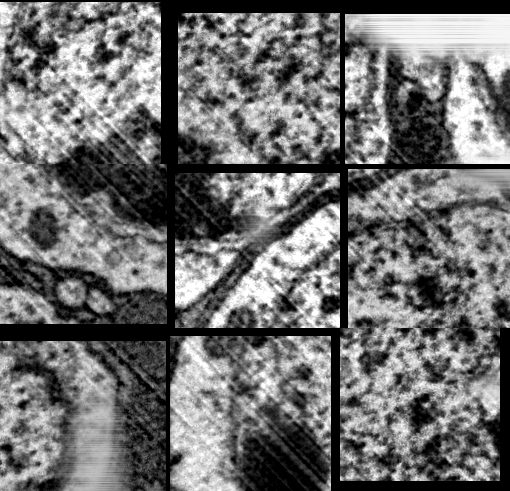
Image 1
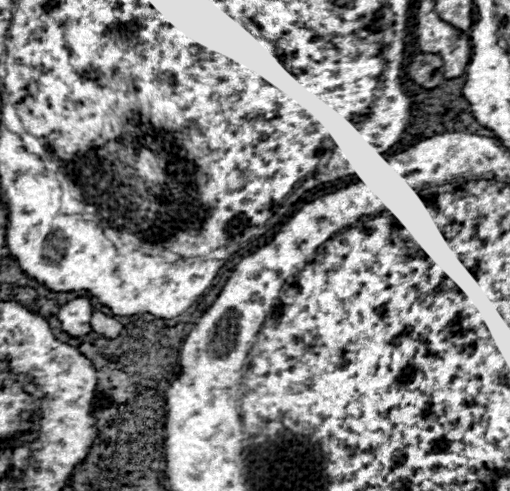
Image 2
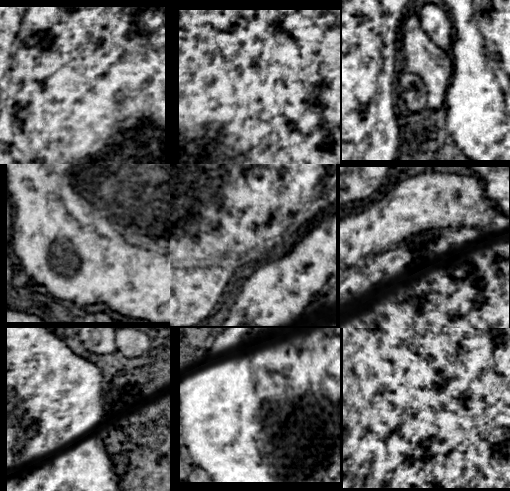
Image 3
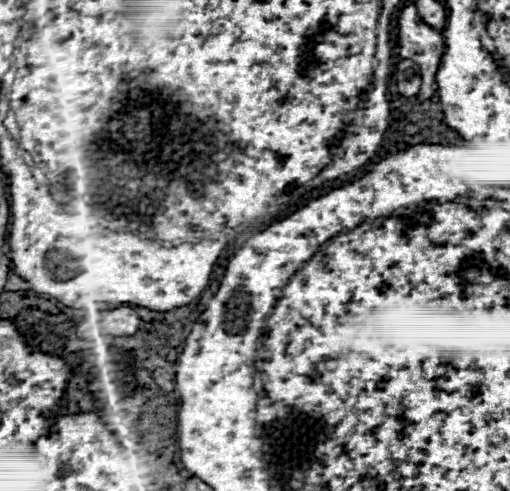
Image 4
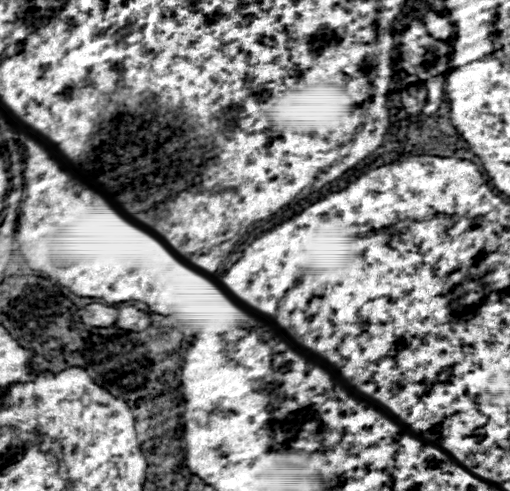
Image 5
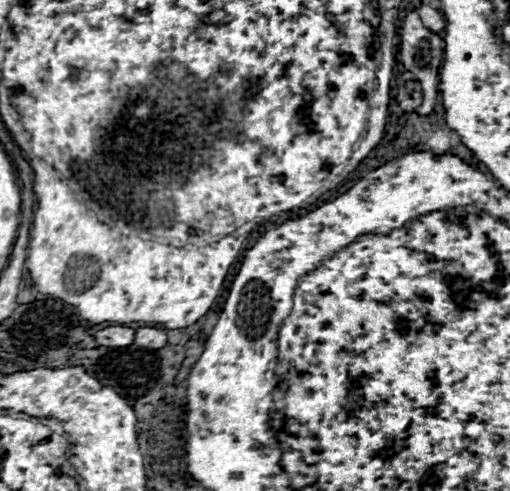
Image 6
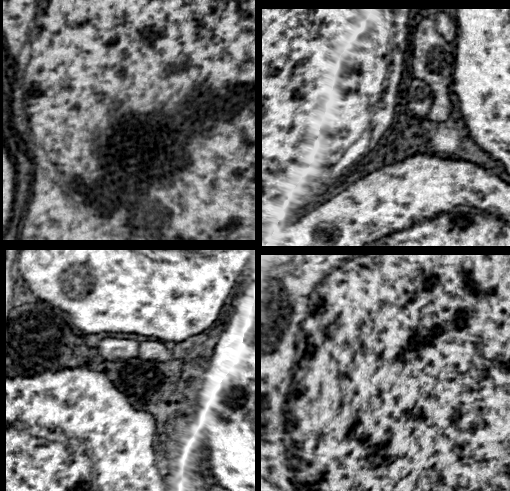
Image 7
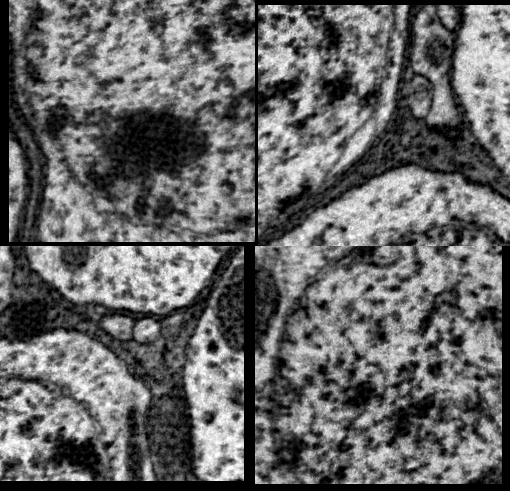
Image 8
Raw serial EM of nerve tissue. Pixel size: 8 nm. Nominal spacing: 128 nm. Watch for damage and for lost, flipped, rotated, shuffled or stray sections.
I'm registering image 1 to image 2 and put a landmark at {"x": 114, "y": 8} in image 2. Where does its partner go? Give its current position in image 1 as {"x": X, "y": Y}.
{"x": 126, "y": 6}

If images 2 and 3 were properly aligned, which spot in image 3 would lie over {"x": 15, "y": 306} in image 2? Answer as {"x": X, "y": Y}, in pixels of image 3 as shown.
{"x": 30, "y": 308}

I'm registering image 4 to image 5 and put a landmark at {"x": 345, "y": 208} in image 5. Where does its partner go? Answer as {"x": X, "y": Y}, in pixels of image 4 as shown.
{"x": 349, "y": 203}

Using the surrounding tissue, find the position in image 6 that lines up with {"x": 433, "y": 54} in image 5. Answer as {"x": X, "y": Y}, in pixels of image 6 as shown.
{"x": 426, "y": 47}

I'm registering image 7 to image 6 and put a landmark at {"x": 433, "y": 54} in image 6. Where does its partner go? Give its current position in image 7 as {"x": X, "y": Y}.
{"x": 443, "y": 58}

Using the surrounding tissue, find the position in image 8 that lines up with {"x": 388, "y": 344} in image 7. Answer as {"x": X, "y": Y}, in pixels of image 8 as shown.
{"x": 364, "y": 341}

